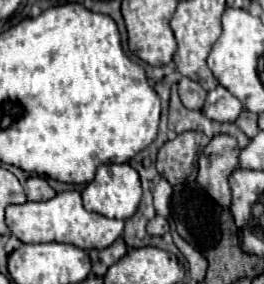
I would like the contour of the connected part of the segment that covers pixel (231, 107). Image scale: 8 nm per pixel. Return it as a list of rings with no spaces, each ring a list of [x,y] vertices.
[[[217,86],[207,94],[207,100],[202,109],[207,118],[217,122],[235,122],[241,110],[243,110],[243,104],[233,94],[229,94],[223,86]]]

